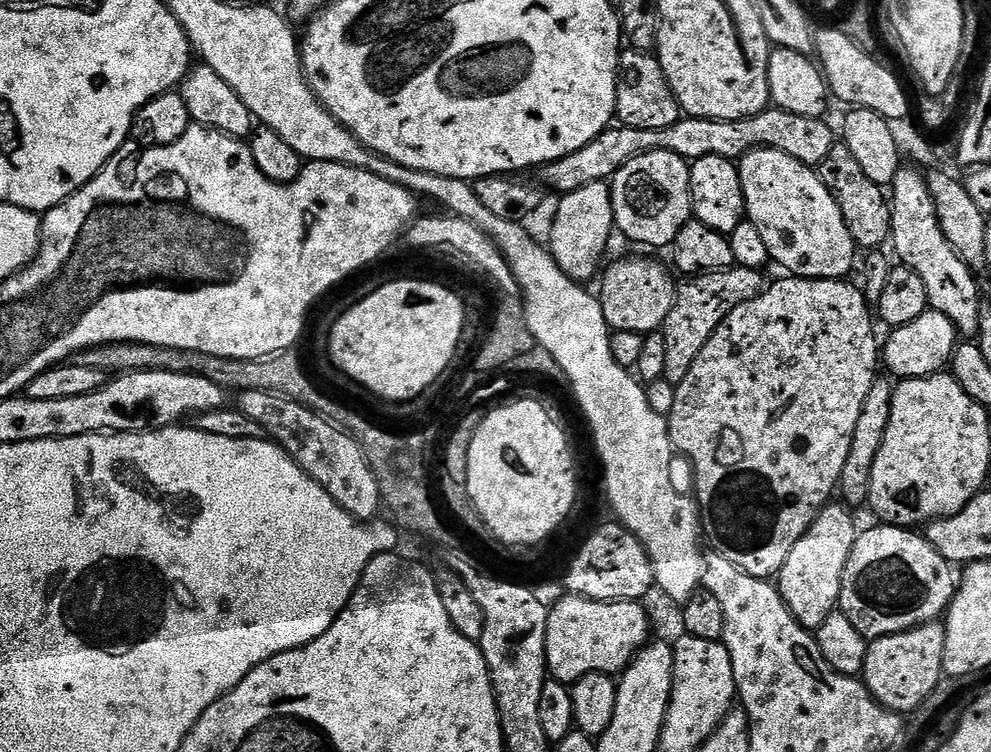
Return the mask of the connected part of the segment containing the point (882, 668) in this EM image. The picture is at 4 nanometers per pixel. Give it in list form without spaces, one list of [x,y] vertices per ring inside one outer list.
[[[933,622],[889,636],[875,637],[866,650],[862,679],[868,693],[884,708],[897,714],[912,712],[942,680],[944,670],[944,626]]]

